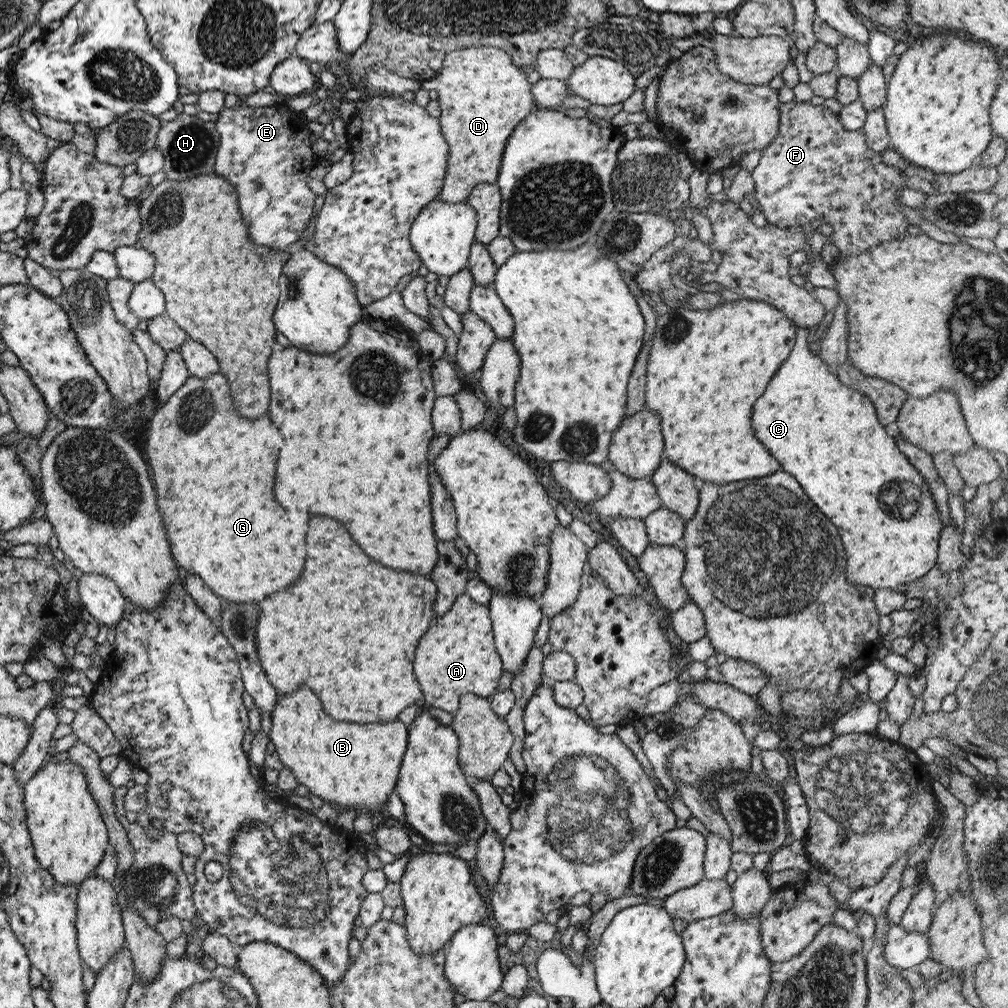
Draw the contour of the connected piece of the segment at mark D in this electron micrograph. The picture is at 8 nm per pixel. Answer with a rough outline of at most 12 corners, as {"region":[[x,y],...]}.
{"region":[[494,47],[447,52],[441,202],[494,184],[511,131],[536,108]]}

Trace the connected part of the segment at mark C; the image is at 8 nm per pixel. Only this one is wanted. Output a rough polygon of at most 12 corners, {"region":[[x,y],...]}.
{"region":[[805,342],[755,438],[837,528],[847,582],[936,564],[921,474]]}

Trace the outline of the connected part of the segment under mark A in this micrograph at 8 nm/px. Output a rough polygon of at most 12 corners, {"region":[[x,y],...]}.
{"region":[[465,592],[415,648],[420,706],[495,691],[488,608]]}

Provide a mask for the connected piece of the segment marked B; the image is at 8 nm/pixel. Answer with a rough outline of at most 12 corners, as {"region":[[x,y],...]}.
{"region":[[305,686],[268,733],[297,785],[376,816],[408,730],[333,722]]}

